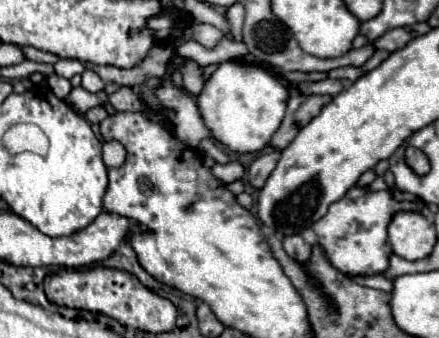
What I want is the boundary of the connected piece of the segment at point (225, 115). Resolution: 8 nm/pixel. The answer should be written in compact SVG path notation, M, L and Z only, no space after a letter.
M237 60L221 62L215 74L205 82L203 92L197 96L199 112L213 138L233 152L259 152L269 146L273 132L283 122L287 110L287 88L273 78L267 70Z

